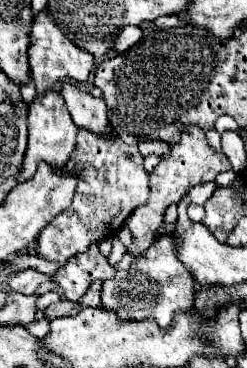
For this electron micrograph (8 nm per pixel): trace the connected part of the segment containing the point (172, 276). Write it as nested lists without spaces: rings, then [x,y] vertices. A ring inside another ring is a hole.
[[[165,234],[157,238],[147,252],[131,262],[131,270],[119,270],[115,278],[103,282],[101,304],[105,310],[113,310],[121,320],[155,320],[161,328],[173,322],[175,312],[187,312],[193,308],[195,280],[189,270],[175,258],[175,238]]]

